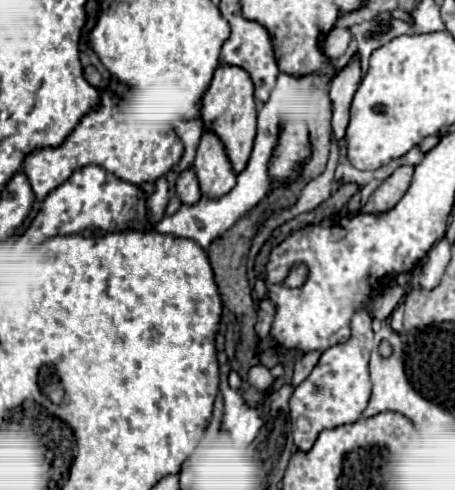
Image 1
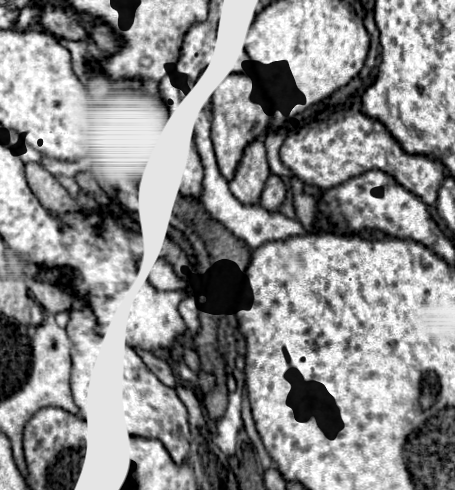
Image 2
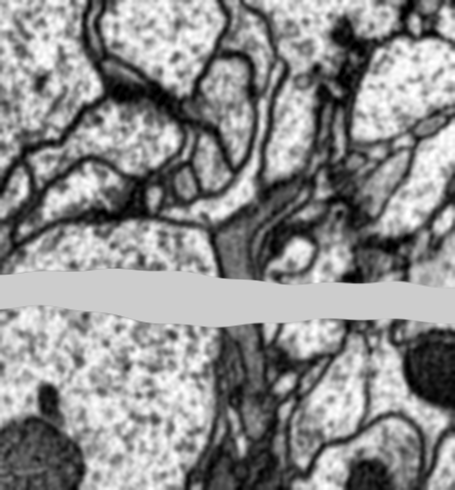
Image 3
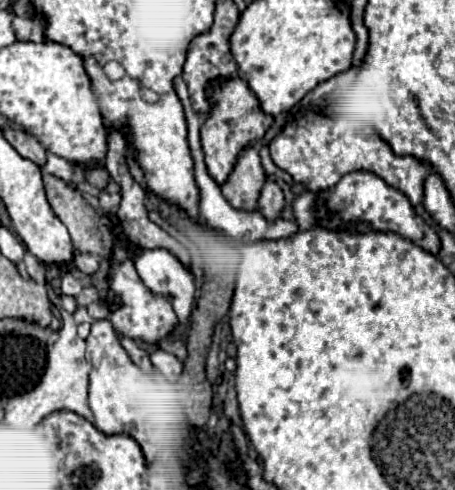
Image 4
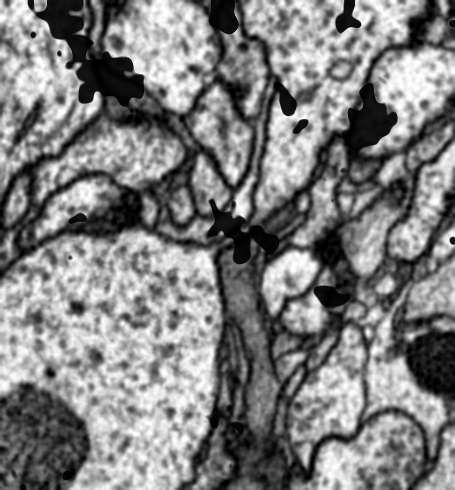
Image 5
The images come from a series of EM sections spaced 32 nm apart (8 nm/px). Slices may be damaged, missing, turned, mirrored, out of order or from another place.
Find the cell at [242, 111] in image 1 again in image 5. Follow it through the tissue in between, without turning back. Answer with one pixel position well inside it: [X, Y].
[216, 128]

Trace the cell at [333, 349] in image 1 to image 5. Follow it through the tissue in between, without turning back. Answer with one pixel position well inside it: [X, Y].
[328, 404]

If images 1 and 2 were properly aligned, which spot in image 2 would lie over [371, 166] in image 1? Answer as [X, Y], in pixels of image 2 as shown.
[65, 160]

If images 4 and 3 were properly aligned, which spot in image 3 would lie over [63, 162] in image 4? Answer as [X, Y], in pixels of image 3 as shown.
[392, 141]

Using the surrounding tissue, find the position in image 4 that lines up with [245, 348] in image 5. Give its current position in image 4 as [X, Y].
[209, 348]

